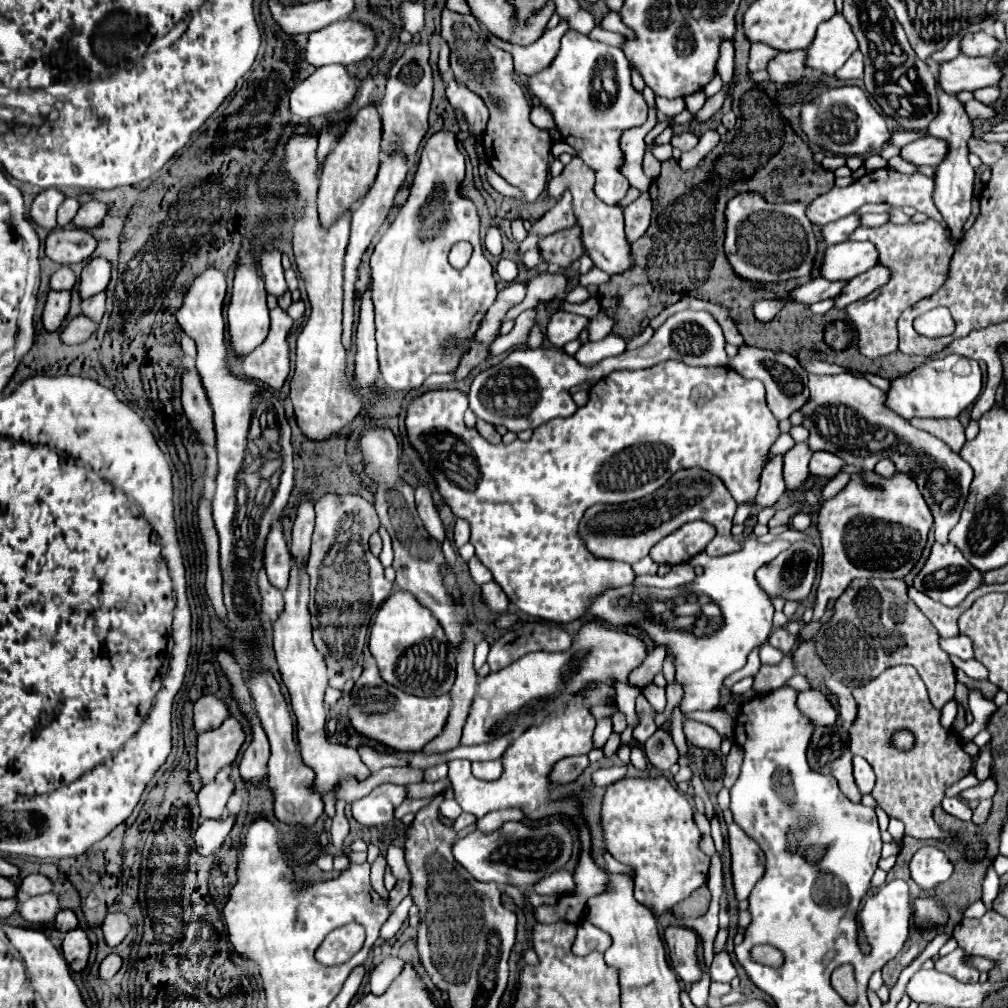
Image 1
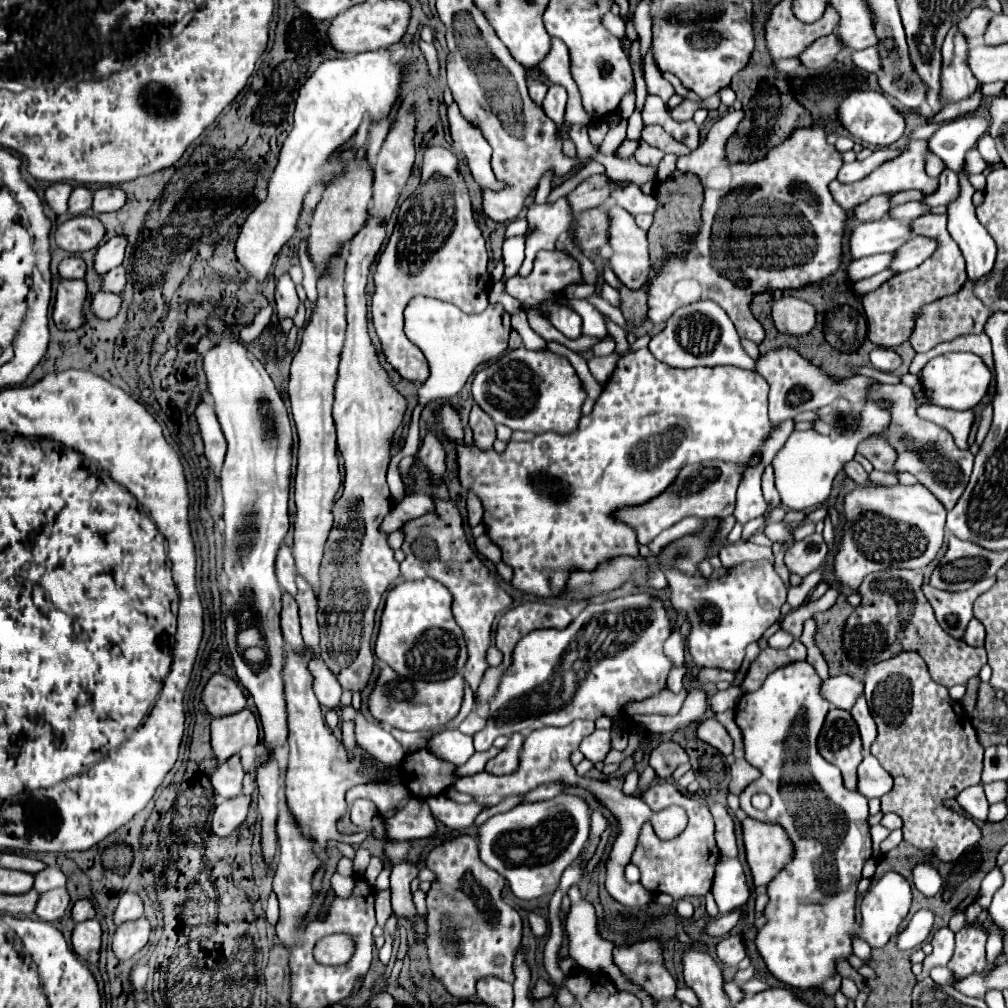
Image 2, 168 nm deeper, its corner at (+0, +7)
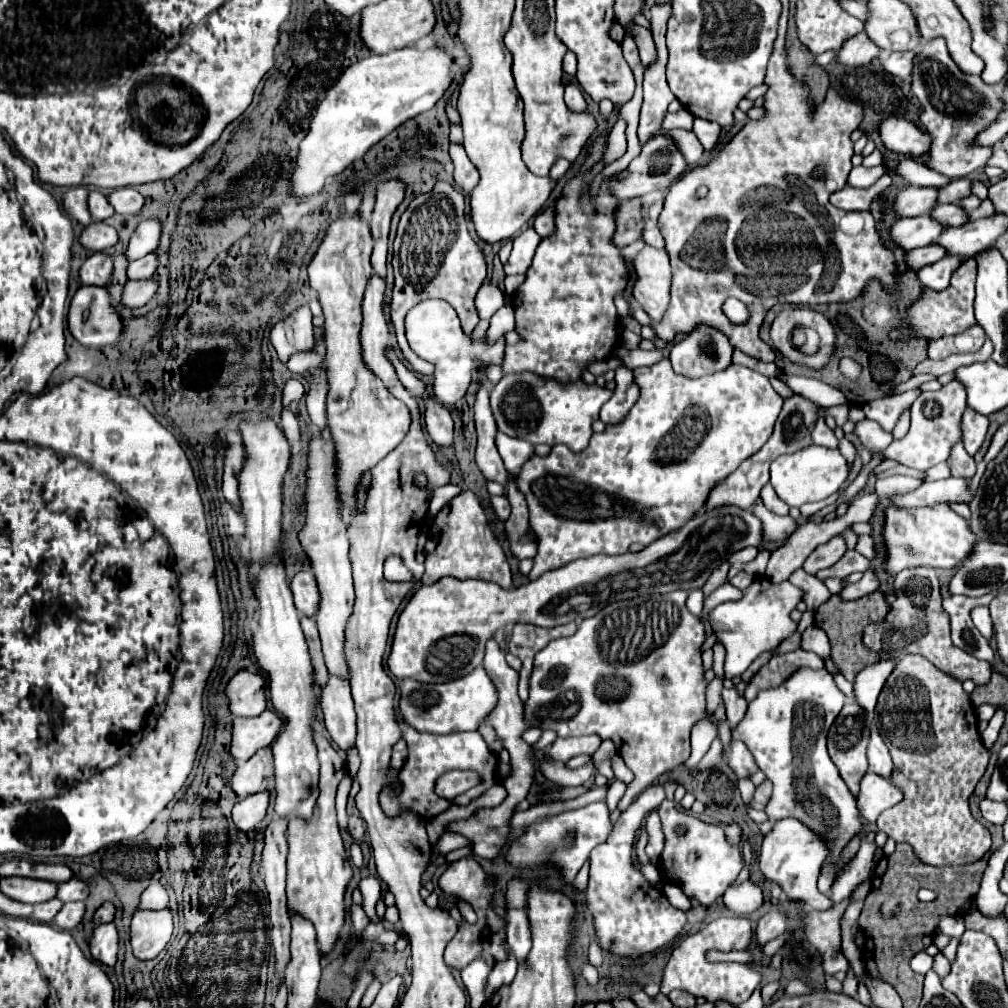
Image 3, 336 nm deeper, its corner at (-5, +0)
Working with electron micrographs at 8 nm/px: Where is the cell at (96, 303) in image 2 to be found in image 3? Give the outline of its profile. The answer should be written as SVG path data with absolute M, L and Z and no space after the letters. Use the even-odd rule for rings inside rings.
M153 277L129 281L123 291L123 303L133 309L141 307L155 295L155 291L157 291L157 281Z

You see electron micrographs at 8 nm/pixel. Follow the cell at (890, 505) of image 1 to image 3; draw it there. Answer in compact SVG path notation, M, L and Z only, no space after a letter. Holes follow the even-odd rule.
M949 505L921 507L921 509L899 509L889 507L885 511L885 545L889 559L885 569L895 575L907 567L933 567L933 569L951 569L963 563L977 543L969 523L957 515Z

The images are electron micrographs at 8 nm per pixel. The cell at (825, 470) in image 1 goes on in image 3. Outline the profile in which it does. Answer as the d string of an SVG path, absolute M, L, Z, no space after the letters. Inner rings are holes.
M977 463L977 472L971 479L949 477L943 481L923 483L917 491L907 493L905 497L895 497L895 505L899 507L933 507L937 503L969 503L977 493L980 481L984 475L986 463Z

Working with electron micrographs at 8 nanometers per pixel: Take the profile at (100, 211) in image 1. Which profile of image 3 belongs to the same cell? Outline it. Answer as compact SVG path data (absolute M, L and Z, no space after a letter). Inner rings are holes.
M133 187L115 189L107 199L115 207L115 213L139 213L145 203L145 197Z

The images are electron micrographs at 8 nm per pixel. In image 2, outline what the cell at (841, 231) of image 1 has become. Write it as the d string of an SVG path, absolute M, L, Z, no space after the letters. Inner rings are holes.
M880 194L880 196L872 196L868 202L860 204L852 214L858 222L868 222L868 220L880 220L888 214L890 210L890 196L888 194Z

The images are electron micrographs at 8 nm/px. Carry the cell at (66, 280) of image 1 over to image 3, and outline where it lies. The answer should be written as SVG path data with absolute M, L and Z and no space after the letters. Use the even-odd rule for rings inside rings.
M95 253L91 255L81 271L81 281L85 285L105 285L109 283L109 275L113 275L113 257L107 253Z

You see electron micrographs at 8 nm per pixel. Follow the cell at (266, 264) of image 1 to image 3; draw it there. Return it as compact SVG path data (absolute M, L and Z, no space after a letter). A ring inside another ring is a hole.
M299 307L283 323L273 325L269 341L283 363L287 363L295 353L315 349L315 331L311 319L309 307Z

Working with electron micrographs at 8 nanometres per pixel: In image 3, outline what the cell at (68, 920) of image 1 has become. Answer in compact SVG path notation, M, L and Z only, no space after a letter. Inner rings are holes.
M103 903L99 909L97 909L97 913L95 913L95 917L93 917L93 921L95 921L95 925L101 925L101 923L109 923L109 921L113 921L115 919L115 905L113 903Z

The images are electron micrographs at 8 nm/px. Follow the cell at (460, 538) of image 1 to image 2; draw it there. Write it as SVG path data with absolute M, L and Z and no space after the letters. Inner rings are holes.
M468 494L468 498L466 498L466 510L468 510L468 526L470 526L470 528L478 526L480 520L482 520L484 510L482 510L480 500L478 500L474 494Z

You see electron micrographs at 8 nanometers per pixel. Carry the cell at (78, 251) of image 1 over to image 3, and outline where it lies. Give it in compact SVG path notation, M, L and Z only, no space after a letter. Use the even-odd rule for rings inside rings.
M91 223L79 237L81 245L93 251L105 251L117 243L117 231L107 223Z

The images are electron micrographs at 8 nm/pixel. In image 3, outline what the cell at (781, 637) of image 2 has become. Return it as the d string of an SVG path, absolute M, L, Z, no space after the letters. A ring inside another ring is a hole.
M811 625L803 631L803 641L801 641L801 647L807 649L807 651L813 651L817 653L819 657L823 659L829 659L831 657L831 645L829 645L829 639L825 635L825 631L817 625Z

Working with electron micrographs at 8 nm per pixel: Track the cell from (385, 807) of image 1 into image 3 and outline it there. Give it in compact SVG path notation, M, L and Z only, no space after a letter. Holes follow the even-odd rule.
M351 815L349 817L349 825L347 825L347 829L349 829L349 833L351 833L351 837L353 839L363 839L363 835L365 835L365 825L363 825L363 819L361 817L357 817L357 815Z

